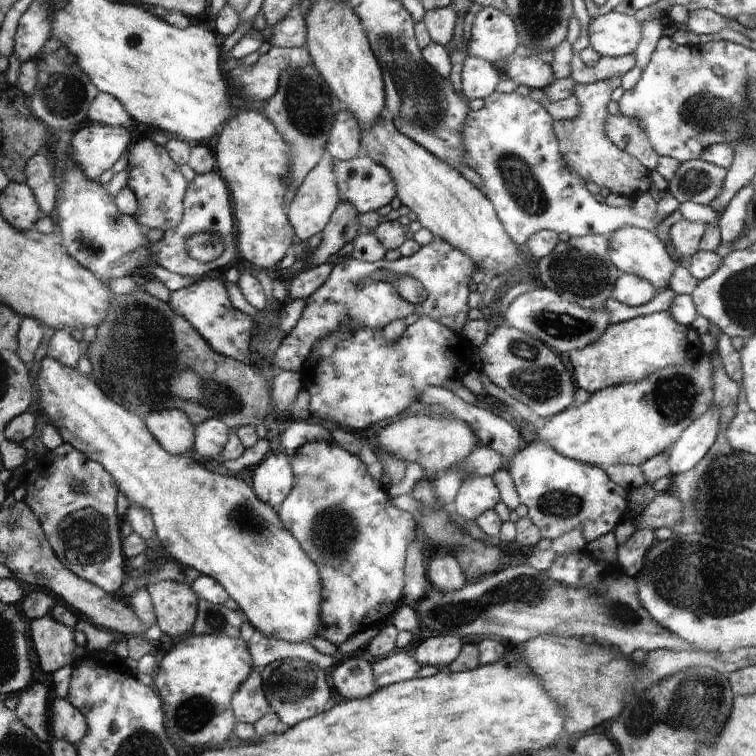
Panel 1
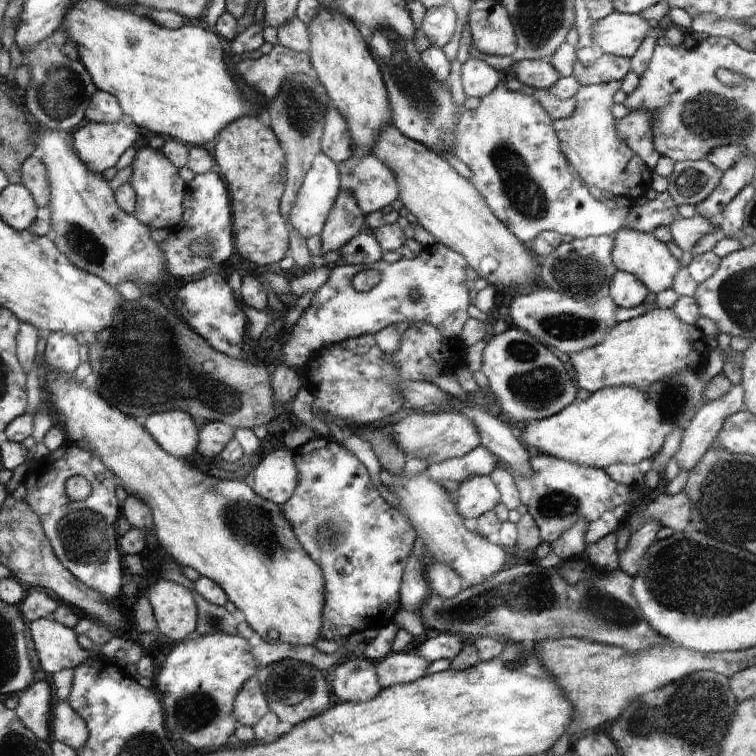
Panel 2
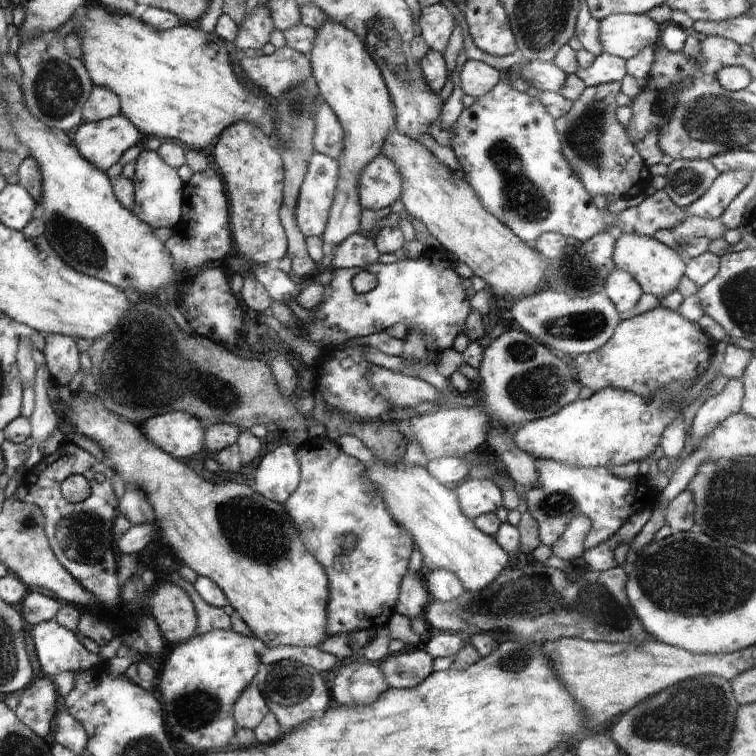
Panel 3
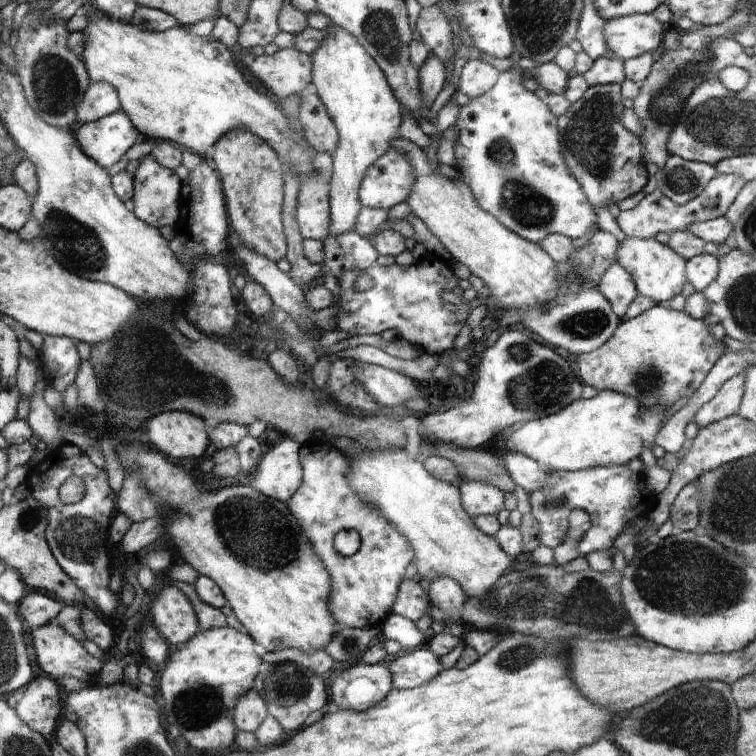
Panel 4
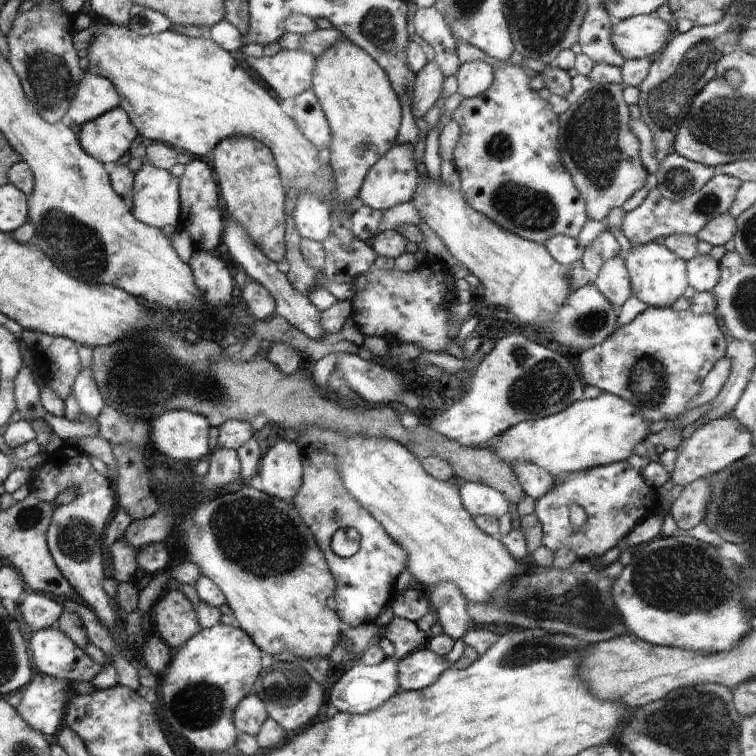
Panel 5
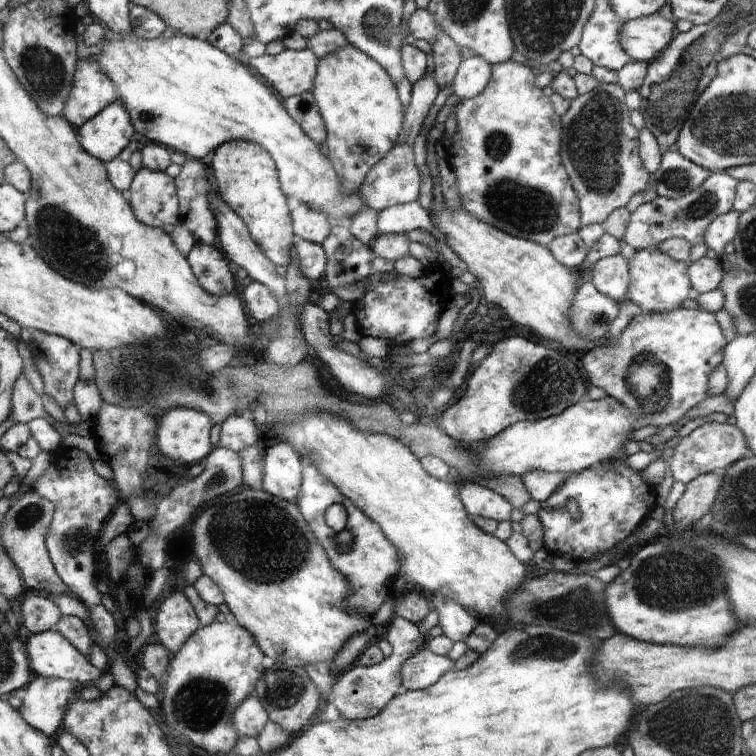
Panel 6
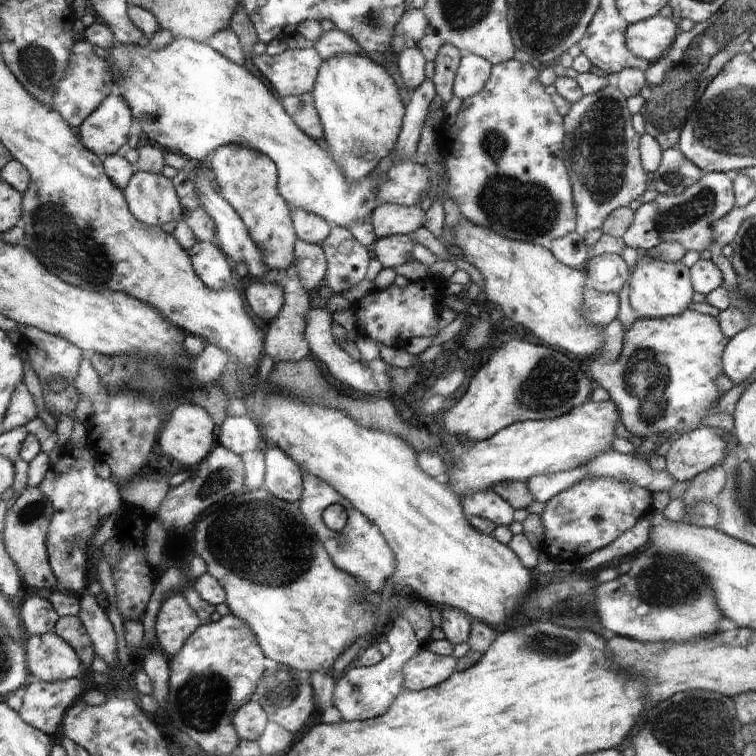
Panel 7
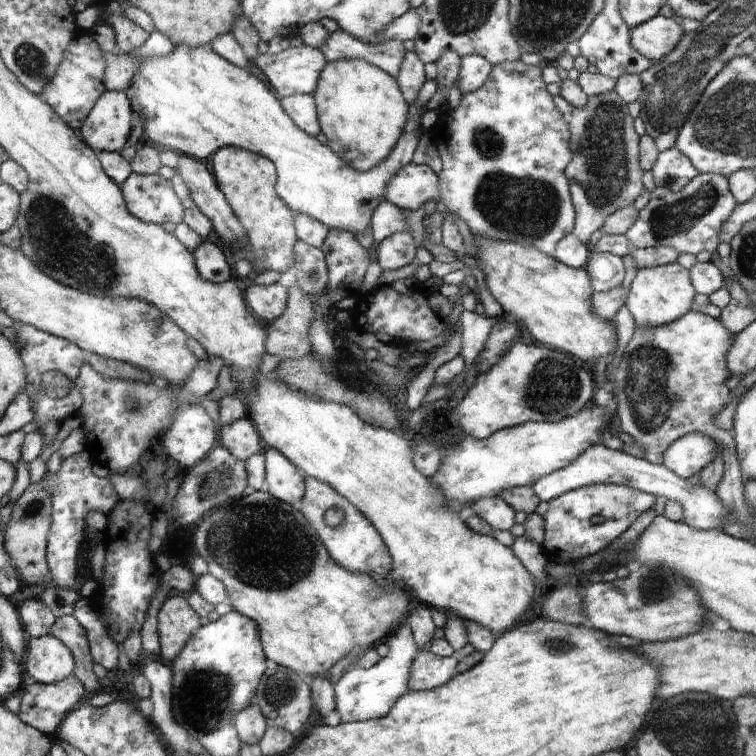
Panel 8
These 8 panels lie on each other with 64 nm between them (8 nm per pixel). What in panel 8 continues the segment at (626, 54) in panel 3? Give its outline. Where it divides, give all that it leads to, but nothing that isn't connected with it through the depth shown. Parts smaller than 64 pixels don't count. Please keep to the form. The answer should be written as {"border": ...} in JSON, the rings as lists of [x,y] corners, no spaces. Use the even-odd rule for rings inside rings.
{"border":[[[662,14],[630,30],[632,47],[653,62],[668,57],[685,34],[677,18],[666,18]]]}

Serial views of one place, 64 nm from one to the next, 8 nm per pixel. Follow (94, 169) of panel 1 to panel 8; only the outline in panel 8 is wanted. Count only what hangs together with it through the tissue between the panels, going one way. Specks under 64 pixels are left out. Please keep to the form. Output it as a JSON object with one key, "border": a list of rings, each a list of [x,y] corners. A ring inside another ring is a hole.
{"border":[[[124,91],[104,92],[80,129],[84,141],[89,146],[94,147],[95,150],[110,153],[121,153],[122,148],[125,148],[124,144],[128,142],[130,128],[132,128],[130,126],[130,122],[132,122],[132,108],[130,108],[128,96],[130,96],[129,92]]]}

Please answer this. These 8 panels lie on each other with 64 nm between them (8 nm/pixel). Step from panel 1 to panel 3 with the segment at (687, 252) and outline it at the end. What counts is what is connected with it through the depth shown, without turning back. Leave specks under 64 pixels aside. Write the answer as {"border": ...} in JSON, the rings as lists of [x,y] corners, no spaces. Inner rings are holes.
{"border":[[[692,216],[688,220],[684,220],[682,224],[672,228],[672,234],[678,245],[684,246],[688,242],[692,242],[695,238],[720,238],[726,232],[727,228],[722,224],[720,217],[718,218],[702,218],[702,216]]]}

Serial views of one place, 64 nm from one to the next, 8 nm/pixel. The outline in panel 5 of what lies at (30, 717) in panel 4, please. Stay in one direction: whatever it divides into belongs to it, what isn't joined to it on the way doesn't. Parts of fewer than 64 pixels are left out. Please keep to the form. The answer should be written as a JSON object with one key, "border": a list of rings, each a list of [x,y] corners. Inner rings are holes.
{"border":[[[41,672],[26,687],[18,710],[36,730],[54,736],[60,728],[69,692],[66,681]]]}

